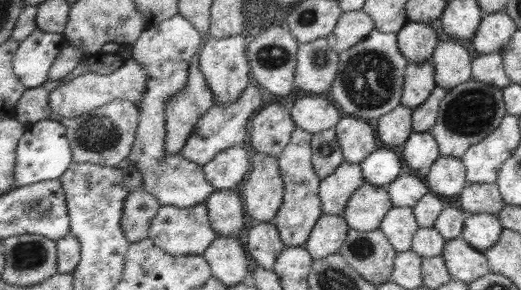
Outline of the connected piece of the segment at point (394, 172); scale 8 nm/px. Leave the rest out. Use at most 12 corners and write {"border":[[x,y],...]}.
{"border":[[382,147],[360,167],[367,183],[386,187],[404,165],[394,151]]}

